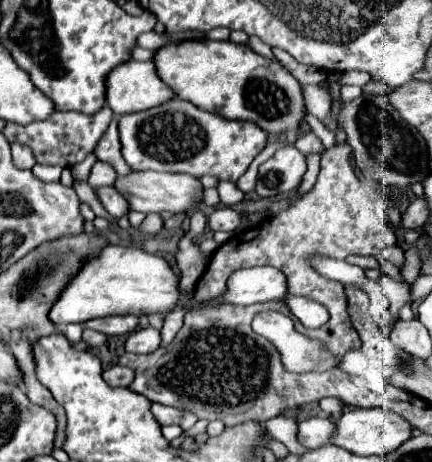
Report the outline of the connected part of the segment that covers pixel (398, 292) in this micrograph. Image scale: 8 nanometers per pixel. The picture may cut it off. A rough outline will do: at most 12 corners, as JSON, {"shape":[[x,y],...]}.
{"shape":[[384,273],[379,283],[397,321],[399,310],[409,302],[410,286]]}

